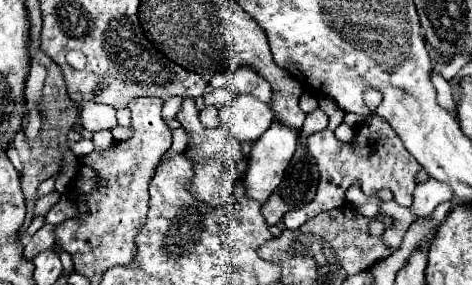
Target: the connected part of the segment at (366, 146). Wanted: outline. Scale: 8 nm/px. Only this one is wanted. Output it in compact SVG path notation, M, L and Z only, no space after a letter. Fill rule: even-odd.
M372 113L372 115L364 117L364 123L354 131L352 141L348 141L348 143L338 141L334 137L334 133L328 131L328 129L310 135L308 137L308 152L314 157L314 161L320 169L318 191L316 191L316 197L308 203L308 207L288 211L288 215L284 215L286 229L298 229L302 223L312 219L320 211L330 211L334 207L346 205L346 191L354 183L360 183L360 189L366 195L374 195L380 189L390 189L392 195L394 195L394 201L398 205L402 205L402 207L412 205L416 175L422 167L406 151L400 137L390 127L390 123L386 119L382 119L380 115Z

